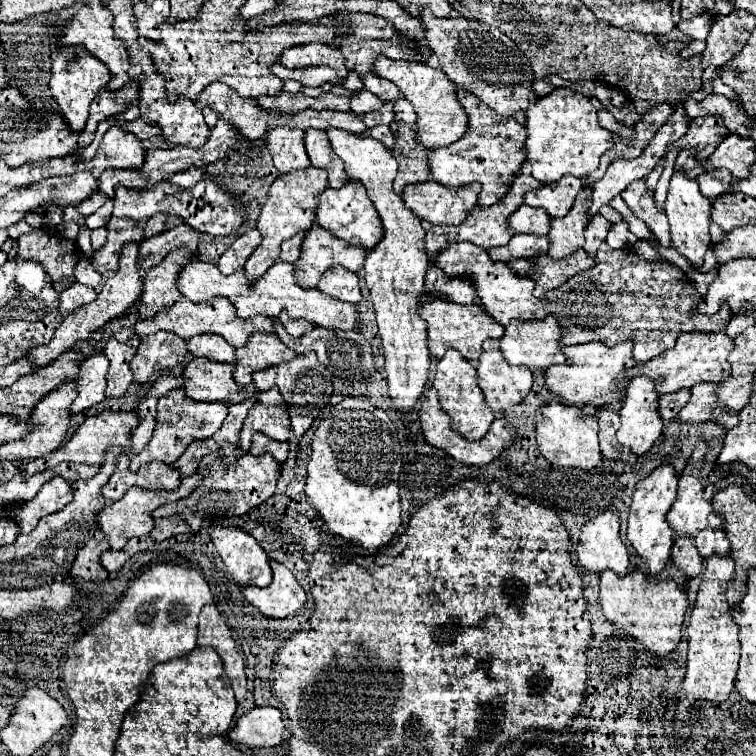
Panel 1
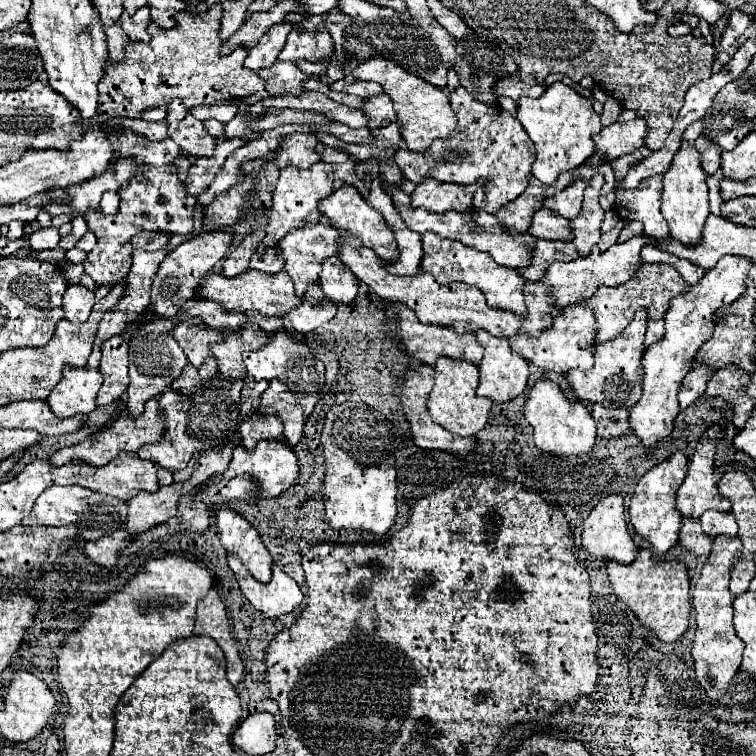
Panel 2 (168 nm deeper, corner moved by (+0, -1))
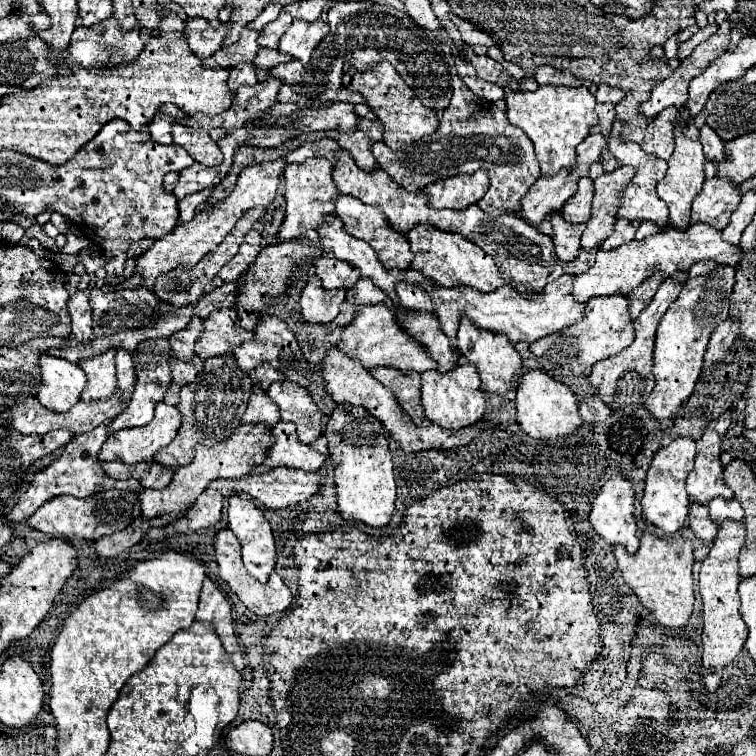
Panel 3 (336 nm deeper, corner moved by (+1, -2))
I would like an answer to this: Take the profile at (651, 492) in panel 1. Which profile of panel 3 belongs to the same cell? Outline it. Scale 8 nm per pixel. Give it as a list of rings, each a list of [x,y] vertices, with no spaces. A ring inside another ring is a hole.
[[[677,438],[669,446],[661,448],[653,462],[651,468],[647,470],[647,480],[645,480],[645,494],[643,494],[643,514],[647,522],[651,522],[655,528],[663,532],[677,532],[689,514],[689,498],[687,498],[687,488],[685,480],[687,474],[693,470],[693,460],[695,460],[695,440],[691,438]]]

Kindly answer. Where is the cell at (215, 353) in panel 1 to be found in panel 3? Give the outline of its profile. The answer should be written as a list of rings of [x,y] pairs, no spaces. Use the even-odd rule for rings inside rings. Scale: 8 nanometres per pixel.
[[[193,316],[191,322],[189,322],[183,330],[175,332],[175,334],[169,338],[171,354],[173,354],[175,358],[179,358],[179,360],[189,362],[189,360],[195,356],[193,344],[195,344],[195,340],[199,338],[201,332],[203,332],[203,320],[197,318],[197,316]]]

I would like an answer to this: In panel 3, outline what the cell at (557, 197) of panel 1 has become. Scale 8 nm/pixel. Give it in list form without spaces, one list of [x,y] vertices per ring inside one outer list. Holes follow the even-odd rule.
[[[581,178],[579,190],[563,206],[563,218],[571,224],[583,224],[591,218],[591,198],[593,198],[593,180]]]

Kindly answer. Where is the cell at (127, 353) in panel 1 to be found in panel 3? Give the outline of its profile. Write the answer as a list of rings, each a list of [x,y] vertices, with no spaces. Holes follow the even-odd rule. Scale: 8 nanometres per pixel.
[[[109,350],[93,358],[79,360],[77,366],[83,368],[83,372],[87,374],[87,386],[81,394],[81,400],[101,400],[113,394],[117,386],[115,350]]]

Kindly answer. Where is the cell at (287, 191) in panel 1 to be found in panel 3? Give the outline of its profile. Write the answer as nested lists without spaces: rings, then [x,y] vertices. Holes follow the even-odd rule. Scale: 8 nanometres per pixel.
[[[307,158],[303,164],[289,164],[285,168],[285,200],[287,212],[279,230],[279,240],[293,240],[313,230],[323,222],[323,214],[329,212],[331,202],[339,196],[339,190],[331,178],[331,164],[327,158]]]

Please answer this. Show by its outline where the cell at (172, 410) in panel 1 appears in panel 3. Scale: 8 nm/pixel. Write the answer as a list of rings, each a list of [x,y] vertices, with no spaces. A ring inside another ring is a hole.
[[[233,354],[205,360],[205,366],[197,374],[197,380],[181,388],[181,400],[177,404],[177,410],[183,414],[183,424],[173,442],[155,454],[155,462],[171,468],[187,466],[193,462],[197,444],[213,446],[219,440],[229,438],[229,434],[241,424],[241,416],[247,408],[251,388],[253,384],[249,374],[239,370],[239,364],[235,362]]]

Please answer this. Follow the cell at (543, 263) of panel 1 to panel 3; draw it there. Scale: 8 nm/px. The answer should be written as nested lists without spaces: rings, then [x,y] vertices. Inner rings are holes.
[[[691,224],[687,230],[679,232],[675,228],[663,230],[659,234],[653,234],[645,240],[633,240],[629,244],[623,244],[619,248],[613,248],[609,252],[599,250],[595,266],[587,270],[585,274],[575,276],[573,282],[573,296],[579,302],[587,302],[595,296],[607,296],[615,292],[631,292],[635,286],[639,286],[643,280],[647,280],[655,272],[663,272],[665,276],[675,274],[677,270],[687,270],[695,262],[701,260],[715,260],[719,264],[737,266],[741,262],[741,248],[727,244],[721,238],[721,232],[707,224]]]

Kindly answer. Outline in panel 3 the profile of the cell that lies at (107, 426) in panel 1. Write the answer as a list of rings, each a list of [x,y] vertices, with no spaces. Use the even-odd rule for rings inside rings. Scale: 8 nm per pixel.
[[[157,402],[153,420],[143,428],[129,428],[129,430],[119,430],[119,432],[111,434],[107,438],[107,442],[103,444],[103,448],[101,448],[99,460],[101,462],[105,462],[105,460],[123,460],[125,464],[147,462],[155,456],[155,452],[165,448],[175,438],[179,426],[181,426],[181,412],[175,406],[169,406],[165,402]]]

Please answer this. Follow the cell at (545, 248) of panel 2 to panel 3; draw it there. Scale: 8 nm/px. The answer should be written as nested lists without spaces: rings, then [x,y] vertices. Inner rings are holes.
[[[591,250],[589,254],[587,252],[581,252],[573,262],[557,262],[553,272],[549,274],[549,282],[563,276],[563,274],[581,274],[583,270],[589,270],[595,262],[595,250]]]

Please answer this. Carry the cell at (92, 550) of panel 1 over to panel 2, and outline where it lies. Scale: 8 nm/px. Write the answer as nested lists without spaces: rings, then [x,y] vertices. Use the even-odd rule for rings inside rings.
[[[104,537],[98,541],[88,541],[84,547],[86,557],[90,557],[94,563],[102,561],[102,565],[106,561],[114,561],[118,557],[118,543],[112,541],[112,537]]]

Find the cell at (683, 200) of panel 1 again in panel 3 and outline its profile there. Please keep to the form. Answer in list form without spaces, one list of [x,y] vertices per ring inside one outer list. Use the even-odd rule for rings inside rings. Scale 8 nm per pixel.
[[[681,108],[679,114],[675,116],[675,132],[673,134],[675,134],[675,150],[673,150],[671,158],[667,160],[667,164],[669,164],[667,176],[657,184],[657,194],[669,206],[671,224],[677,230],[685,230],[689,226],[691,202],[701,192],[701,186],[705,182],[705,172],[703,172],[705,154],[703,154],[703,148],[699,142],[699,130],[693,124],[693,116],[687,114],[687,108]],[[681,122],[685,122],[685,126],[681,126]]]

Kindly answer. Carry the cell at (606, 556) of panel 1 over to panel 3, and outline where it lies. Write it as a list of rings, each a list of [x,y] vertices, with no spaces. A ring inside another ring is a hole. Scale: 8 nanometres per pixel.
[[[613,476],[599,490],[597,498],[593,500],[591,514],[589,514],[589,522],[593,524],[597,534],[603,536],[613,546],[623,544],[629,554],[635,554],[637,548],[639,548],[637,520],[635,520],[635,506],[633,506],[633,502],[635,502],[635,488],[623,476]]]

